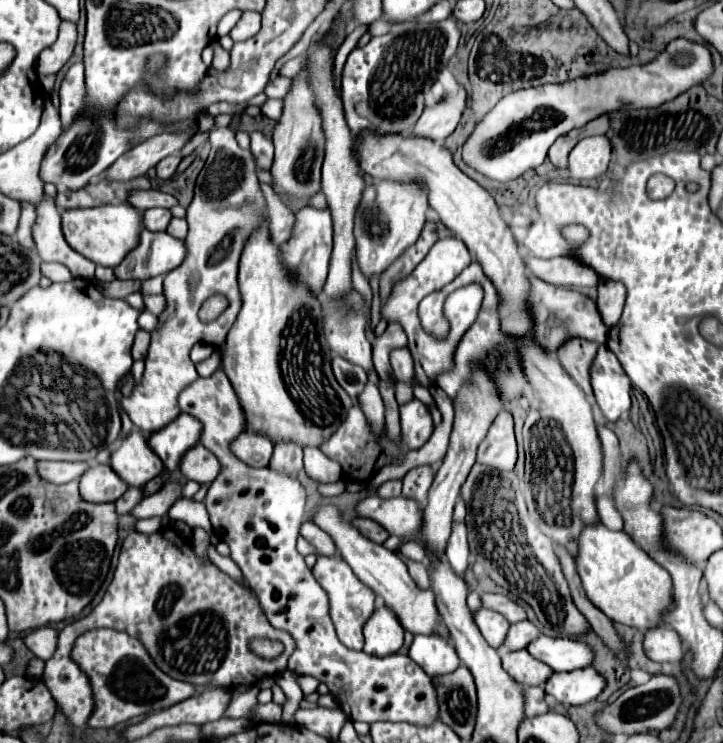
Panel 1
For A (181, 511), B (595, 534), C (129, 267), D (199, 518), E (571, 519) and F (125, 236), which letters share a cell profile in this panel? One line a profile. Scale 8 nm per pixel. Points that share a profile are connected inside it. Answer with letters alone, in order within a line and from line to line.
A D
B
C
E
F

